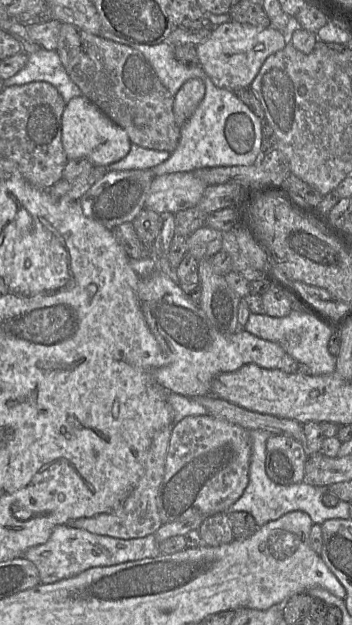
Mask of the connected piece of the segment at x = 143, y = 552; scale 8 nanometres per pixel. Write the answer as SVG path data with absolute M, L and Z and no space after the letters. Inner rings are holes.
M63 524L53 529L46 543L27 549L23 557L35 564L39 570L41 583L50 584L74 577L89 568L112 566L159 555L161 551L155 534L135 539L119 539Z

